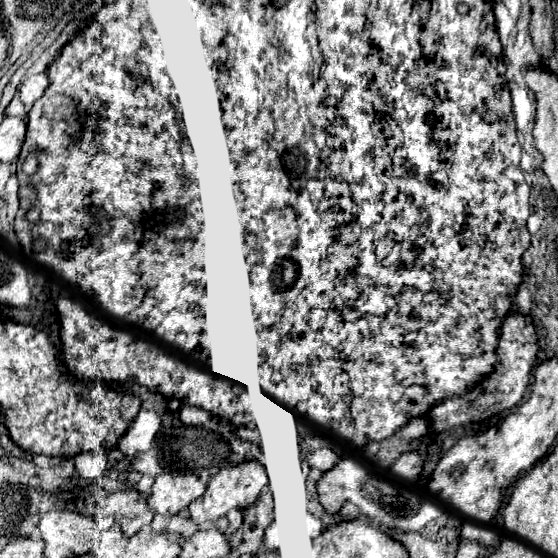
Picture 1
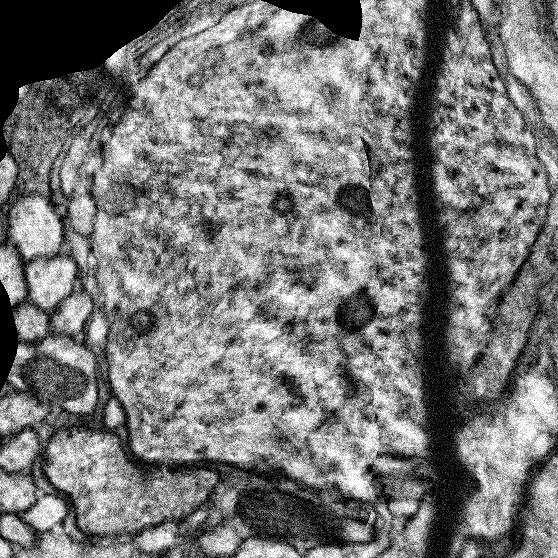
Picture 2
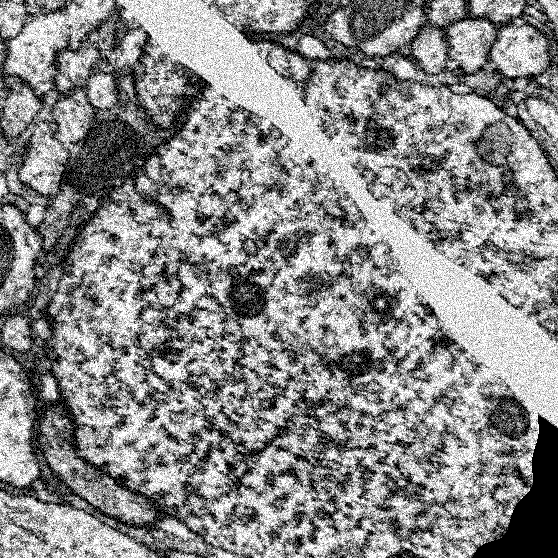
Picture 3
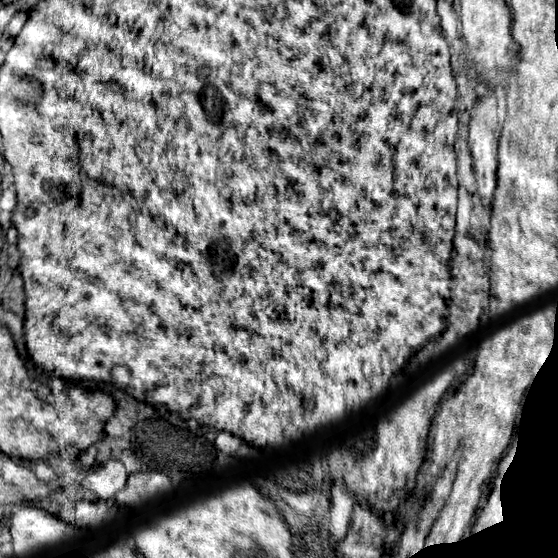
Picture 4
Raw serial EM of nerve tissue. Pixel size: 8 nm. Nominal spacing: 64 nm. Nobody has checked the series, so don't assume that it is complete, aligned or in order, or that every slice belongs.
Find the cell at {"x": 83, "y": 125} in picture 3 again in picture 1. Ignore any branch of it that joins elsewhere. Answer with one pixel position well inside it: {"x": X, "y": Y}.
{"x": 170, "y": 494}

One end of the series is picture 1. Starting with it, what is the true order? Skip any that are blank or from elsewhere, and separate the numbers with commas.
1, 2, 3, 4

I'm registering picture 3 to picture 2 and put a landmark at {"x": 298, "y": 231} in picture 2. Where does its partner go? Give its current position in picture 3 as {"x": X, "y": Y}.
{"x": 353, "y": 300}

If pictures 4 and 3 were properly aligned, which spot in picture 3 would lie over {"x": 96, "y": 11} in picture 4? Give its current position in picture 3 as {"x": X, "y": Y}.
{"x": 530, "y": 246}

